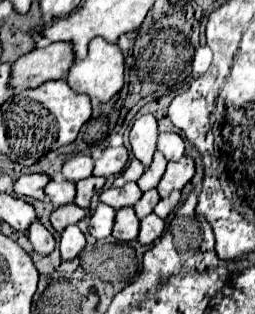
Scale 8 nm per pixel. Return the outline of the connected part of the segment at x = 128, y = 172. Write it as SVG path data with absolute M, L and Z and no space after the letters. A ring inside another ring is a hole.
M130 158L128 166L114 178L114 186L122 188L126 182L136 182L142 172L144 172L144 166L140 162L136 162L136 158Z

